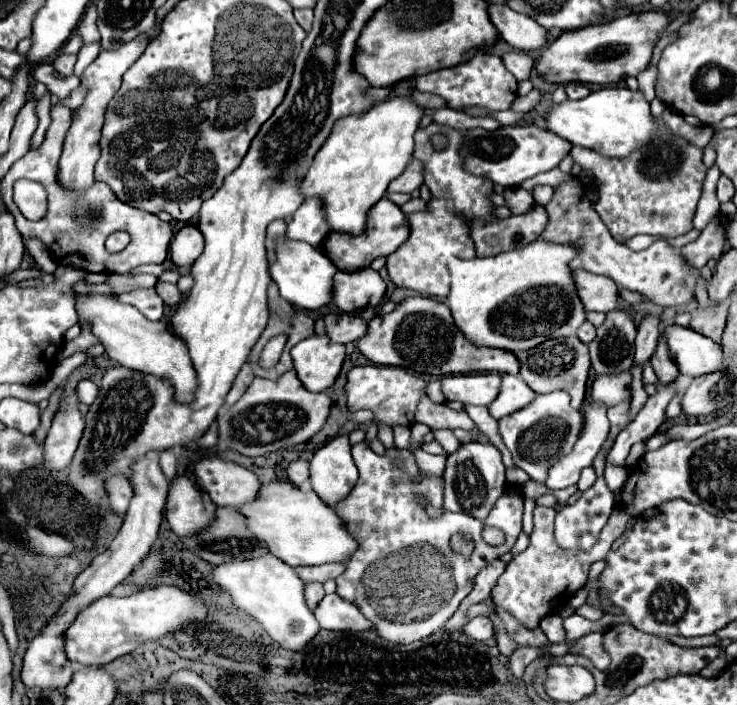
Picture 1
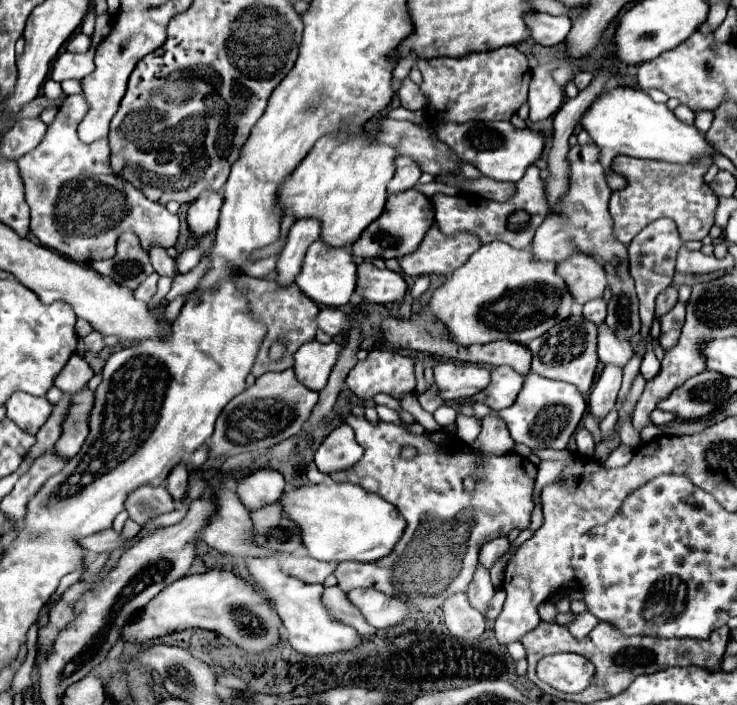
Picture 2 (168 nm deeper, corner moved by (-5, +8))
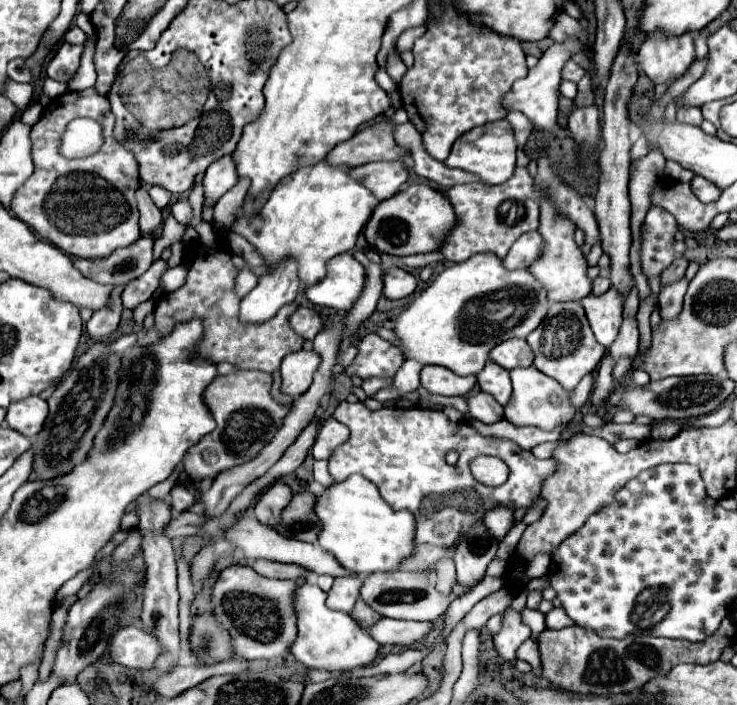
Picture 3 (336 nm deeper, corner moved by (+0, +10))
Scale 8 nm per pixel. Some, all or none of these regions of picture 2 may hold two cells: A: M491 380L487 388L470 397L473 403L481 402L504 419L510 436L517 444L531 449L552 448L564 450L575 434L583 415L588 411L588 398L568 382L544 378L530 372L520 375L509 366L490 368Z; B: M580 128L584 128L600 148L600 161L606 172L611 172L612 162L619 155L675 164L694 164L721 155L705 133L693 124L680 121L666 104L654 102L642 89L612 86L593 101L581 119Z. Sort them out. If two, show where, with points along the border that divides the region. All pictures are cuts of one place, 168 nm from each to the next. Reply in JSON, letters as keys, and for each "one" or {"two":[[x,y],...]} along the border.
{"A":{"two":[[525,375],[515,399],[509,406],[497,412]]},"B":"one"}

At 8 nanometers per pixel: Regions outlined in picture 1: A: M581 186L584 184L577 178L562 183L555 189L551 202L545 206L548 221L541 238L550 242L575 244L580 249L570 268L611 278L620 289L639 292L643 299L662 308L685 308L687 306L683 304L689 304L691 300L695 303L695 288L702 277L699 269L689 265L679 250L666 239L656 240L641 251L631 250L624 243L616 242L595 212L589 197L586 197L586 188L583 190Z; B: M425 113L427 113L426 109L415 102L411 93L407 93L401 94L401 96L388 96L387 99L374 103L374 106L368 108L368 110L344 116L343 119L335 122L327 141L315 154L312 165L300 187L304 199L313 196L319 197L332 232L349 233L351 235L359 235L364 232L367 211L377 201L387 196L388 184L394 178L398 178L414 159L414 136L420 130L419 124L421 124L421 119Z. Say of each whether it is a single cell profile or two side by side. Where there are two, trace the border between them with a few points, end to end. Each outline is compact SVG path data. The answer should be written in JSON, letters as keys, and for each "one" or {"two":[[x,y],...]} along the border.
{"A":"one","B":"one"}

